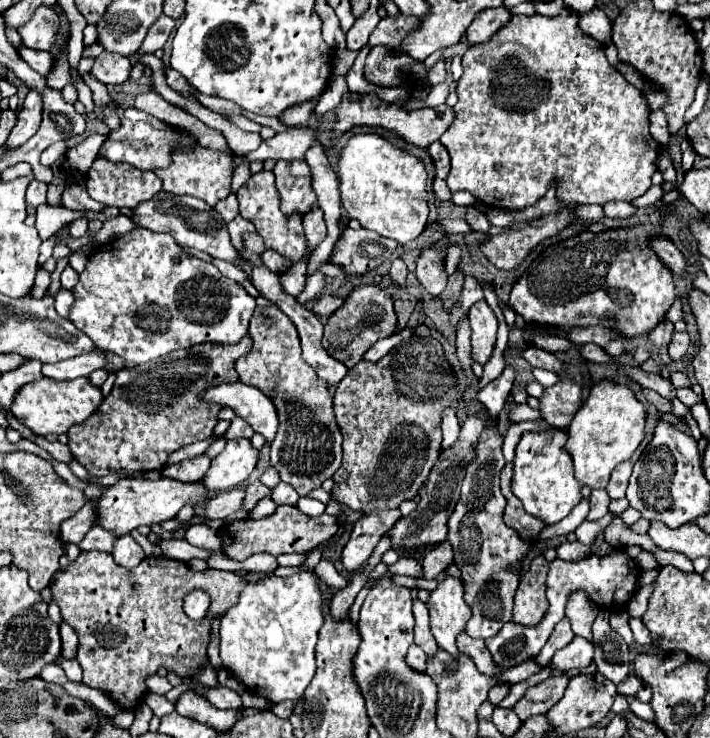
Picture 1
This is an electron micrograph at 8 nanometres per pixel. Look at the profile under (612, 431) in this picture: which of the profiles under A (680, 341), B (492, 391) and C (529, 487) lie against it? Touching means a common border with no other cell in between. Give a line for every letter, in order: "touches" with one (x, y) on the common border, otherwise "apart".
A: apart
B: apart
C: touches (572, 459)

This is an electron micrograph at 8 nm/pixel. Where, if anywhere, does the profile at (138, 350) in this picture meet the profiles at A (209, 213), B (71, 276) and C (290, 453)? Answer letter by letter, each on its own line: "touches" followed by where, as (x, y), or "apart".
A: touches (163, 232)
B: touches (77, 281)
C: touches (249, 321)

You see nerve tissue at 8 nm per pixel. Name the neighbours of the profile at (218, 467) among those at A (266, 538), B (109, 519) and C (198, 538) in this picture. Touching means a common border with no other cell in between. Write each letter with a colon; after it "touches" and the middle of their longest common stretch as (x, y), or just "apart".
A: apart
B: touches (205, 484)
C: apart

